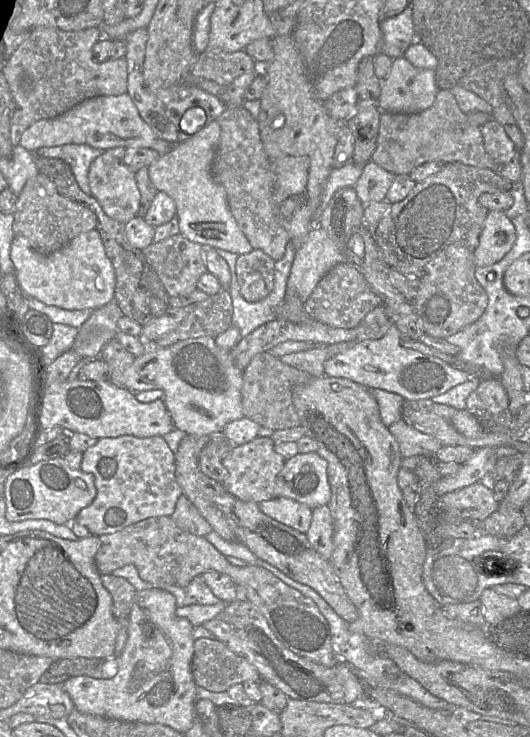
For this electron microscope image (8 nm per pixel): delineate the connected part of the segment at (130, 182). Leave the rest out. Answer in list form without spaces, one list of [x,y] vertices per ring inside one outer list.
[[[124,147],[105,150],[90,165],[88,179],[92,195],[99,202],[104,212],[122,223],[138,216],[141,194],[137,186],[135,172],[124,162]]]

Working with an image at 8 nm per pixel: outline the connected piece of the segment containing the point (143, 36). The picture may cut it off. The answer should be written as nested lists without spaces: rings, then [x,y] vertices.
[[[147,28],[137,29],[128,34],[123,42],[126,46],[127,61],[127,94],[139,111],[142,119],[151,127],[157,138],[170,143],[179,143],[188,139],[191,135],[186,134],[180,126],[180,120],[184,112],[192,107],[200,107],[205,111],[205,125],[216,120],[227,106],[217,96],[212,95],[195,83],[176,83],[157,90],[147,89],[143,81],[143,64],[145,59],[146,43],[148,40]]]

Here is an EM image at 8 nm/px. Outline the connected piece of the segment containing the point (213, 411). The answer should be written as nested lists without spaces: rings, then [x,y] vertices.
[[[203,336],[179,341],[163,348],[152,348],[136,357],[132,365],[122,375],[122,385],[131,391],[162,390],[163,401],[172,418],[174,427],[186,435],[220,435],[225,426],[244,417],[242,406],[243,372],[231,358],[230,351],[220,348],[215,337]]]

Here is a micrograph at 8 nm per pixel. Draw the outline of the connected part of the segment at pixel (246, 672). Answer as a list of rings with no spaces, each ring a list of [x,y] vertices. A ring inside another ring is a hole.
[[[217,639],[194,640],[192,676],[198,687],[225,692],[234,684],[260,682],[258,670]]]

